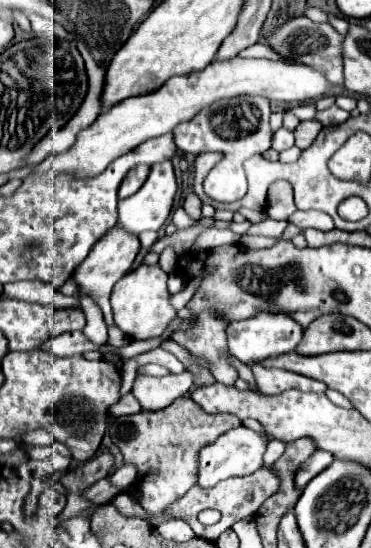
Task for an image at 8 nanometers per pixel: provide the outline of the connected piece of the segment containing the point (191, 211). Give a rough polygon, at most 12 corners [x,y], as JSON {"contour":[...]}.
{"contour":[[194,191],[186,195],[184,209],[190,217],[200,219],[200,199]]}

